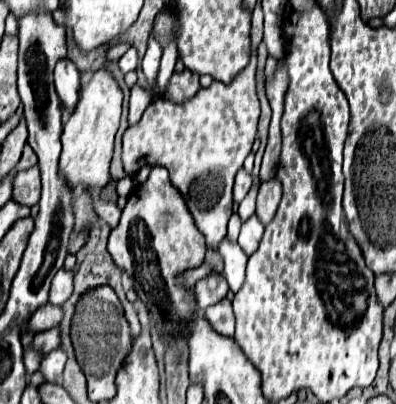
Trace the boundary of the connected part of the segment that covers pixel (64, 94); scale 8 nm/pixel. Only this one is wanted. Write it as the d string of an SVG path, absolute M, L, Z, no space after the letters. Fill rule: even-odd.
M63 58L55 66L55 90L63 102L63 108L73 114L77 102L79 102L79 90L81 90L81 74L75 68L75 64L69 58Z

